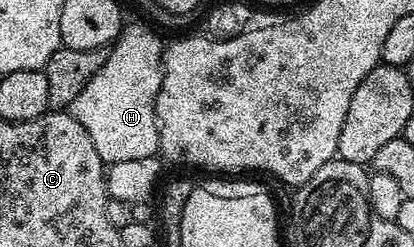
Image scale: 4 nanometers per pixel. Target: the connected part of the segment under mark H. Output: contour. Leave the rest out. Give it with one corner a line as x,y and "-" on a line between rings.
126,22
122,26
121,32
117,34
116,39
113,40
109,47
110,57
106,63
94,76
90,77
87,85
84,85
83,91
75,97
71,113
75,117
75,121
79,121
79,125
83,125
83,129
87,129
87,137
91,137
91,145
95,145
95,153
99,153
102,163
108,165
111,163
118,163
119,161
139,161
139,157
151,157
157,155
161,142
159,141
159,129
157,128
157,94
161,88
161,62
165,59
166,44
161,43
161,39
156,35
154,28
148,22
143,23
129,23

